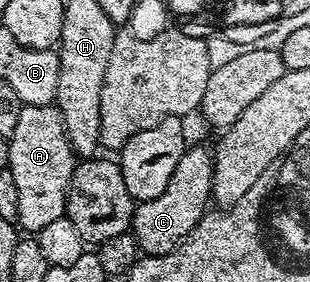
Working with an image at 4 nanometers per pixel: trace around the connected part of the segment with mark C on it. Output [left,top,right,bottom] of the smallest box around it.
[130,147,214,256]

